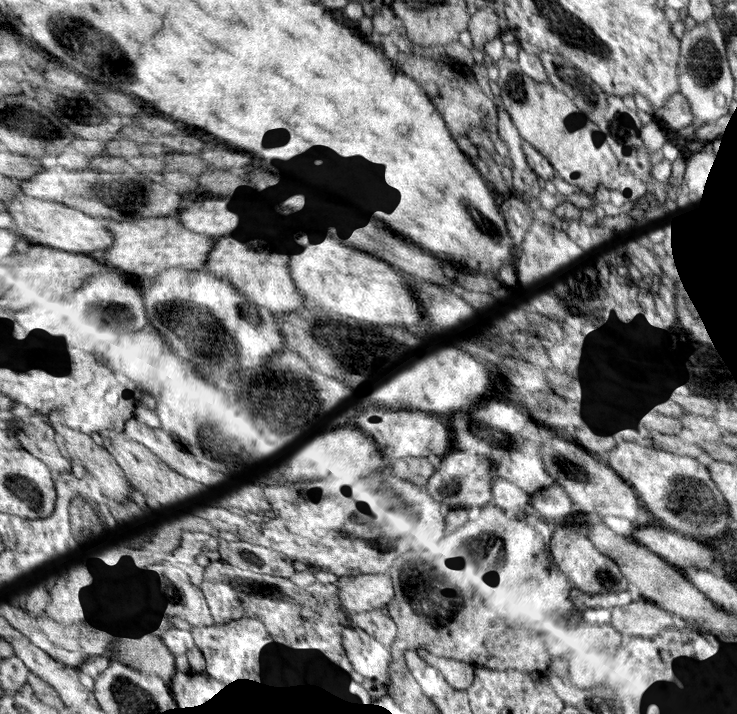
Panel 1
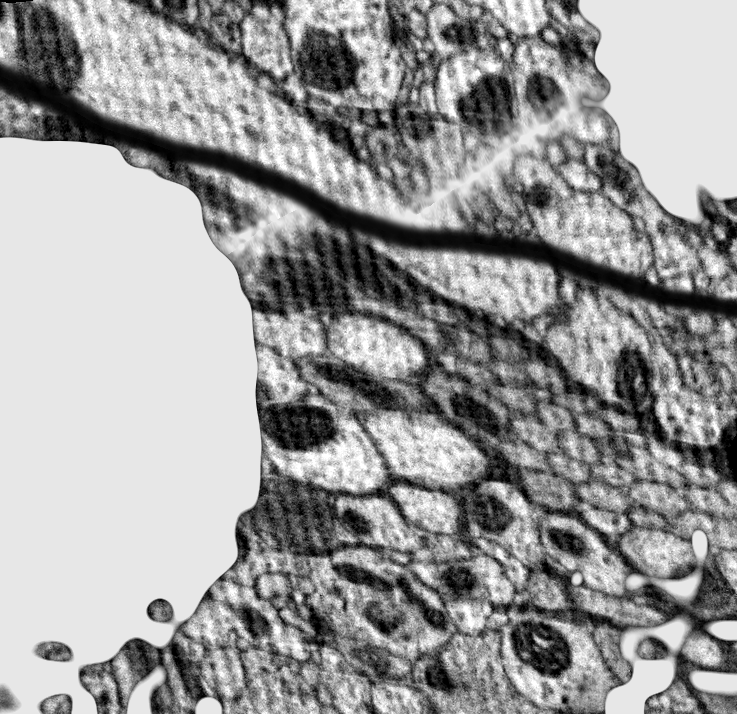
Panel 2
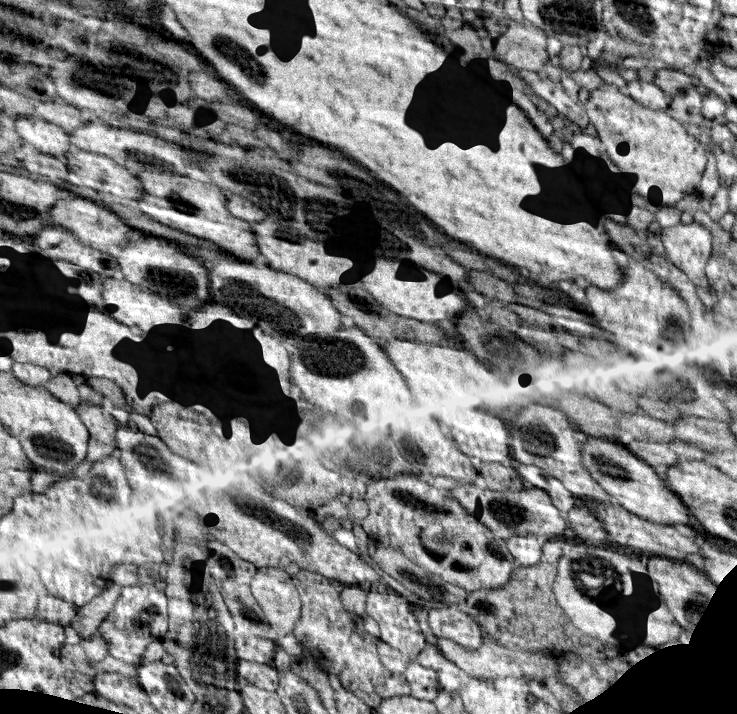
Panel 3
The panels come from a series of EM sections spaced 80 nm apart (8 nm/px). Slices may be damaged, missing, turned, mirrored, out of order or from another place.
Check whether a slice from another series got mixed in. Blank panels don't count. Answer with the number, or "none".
none

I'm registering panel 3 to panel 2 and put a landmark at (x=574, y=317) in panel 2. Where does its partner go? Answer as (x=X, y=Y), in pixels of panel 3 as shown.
(x=615, y=272)

